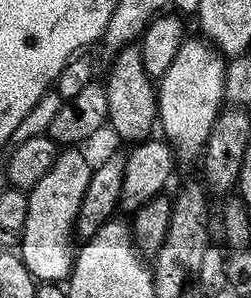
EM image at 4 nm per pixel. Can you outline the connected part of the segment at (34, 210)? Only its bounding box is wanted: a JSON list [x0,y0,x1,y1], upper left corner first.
[20,150,92,282]

